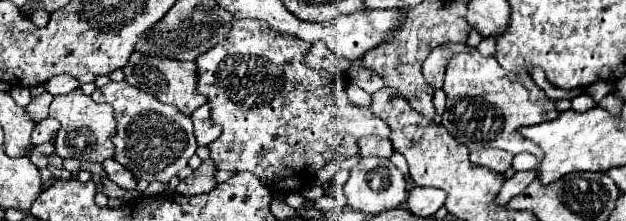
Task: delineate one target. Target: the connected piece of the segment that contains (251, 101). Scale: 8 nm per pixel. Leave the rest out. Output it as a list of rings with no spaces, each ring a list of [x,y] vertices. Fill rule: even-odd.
[[[233,20],[231,24],[231,32],[227,36],[227,40],[215,44],[211,50],[207,50],[205,54],[201,54],[197,58],[197,66],[199,66],[199,94],[205,94],[209,98],[211,104],[211,118],[223,126],[223,134],[221,138],[217,138],[211,146],[211,158],[215,160],[219,170],[231,170],[231,172],[253,172],[257,178],[263,178],[267,182],[267,186],[275,192],[287,194],[287,192],[301,192],[305,190],[309,184],[313,184],[315,172],[319,168],[325,168],[331,160],[337,158],[337,148],[339,144],[347,144],[347,158],[357,154],[357,138],[361,136],[381,136],[387,138],[391,134],[391,130],[387,128],[385,122],[381,122],[379,118],[375,118],[371,114],[371,110],[367,108],[357,108],[349,102],[345,88],[337,82],[335,74],[327,74],[327,72],[319,72],[319,70],[311,70],[309,66],[303,66],[303,54],[311,48],[309,42],[299,42],[299,38],[295,36],[287,36],[287,34],[279,34],[275,30],[271,30],[267,26],[267,22],[259,22],[259,20]]]

